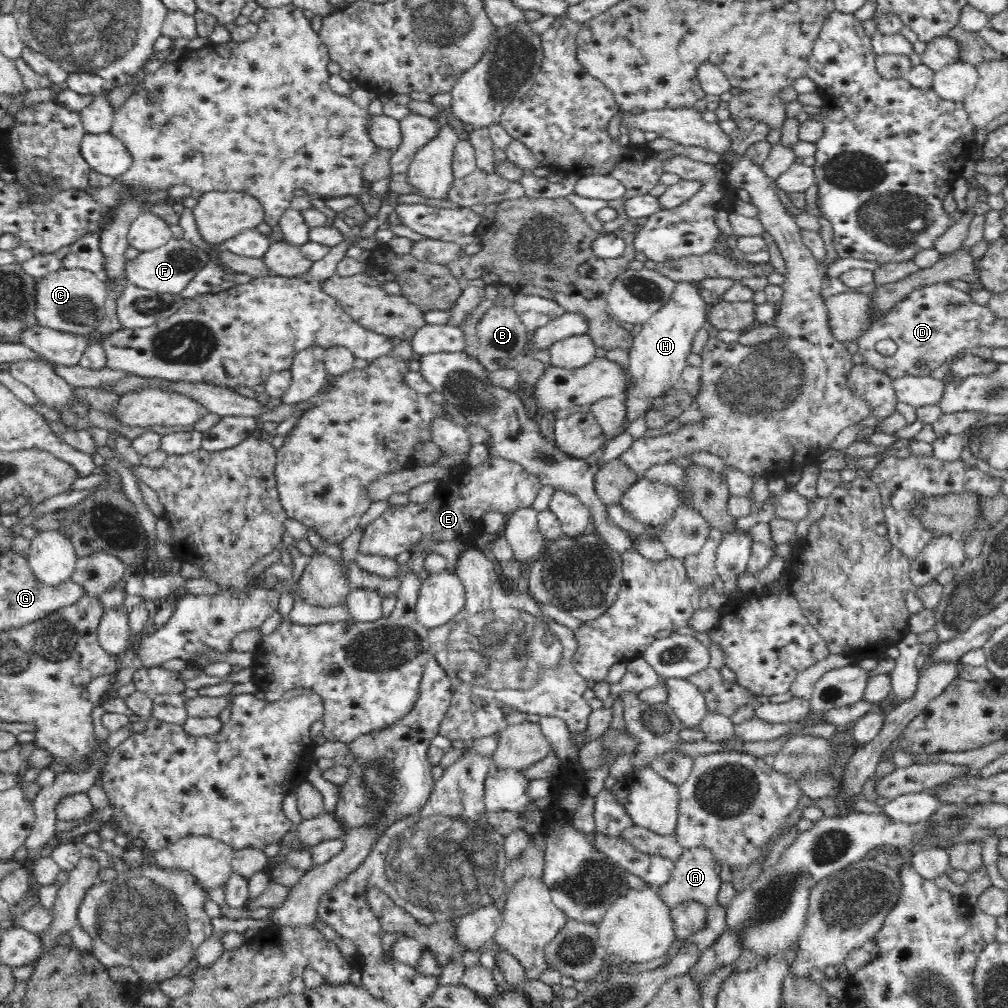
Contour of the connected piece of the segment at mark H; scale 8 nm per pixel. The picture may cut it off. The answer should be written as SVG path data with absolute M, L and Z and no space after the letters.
M701 281L676 283L669 304L654 314L646 325L642 325L642 331L634 336L628 350L632 389L622 395L627 408L626 429L638 416L653 409L650 400L664 396L680 380L684 368L688 366L686 358L692 353L694 338L707 321L709 306L701 297L702 287Z

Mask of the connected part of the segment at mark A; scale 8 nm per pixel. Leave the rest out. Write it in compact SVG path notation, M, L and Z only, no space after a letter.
M684 848L682 856L675 862L670 880L666 884L656 887L657 893L670 909L682 902L699 902L706 908L714 906L720 890L720 867L711 850L707 848Z

